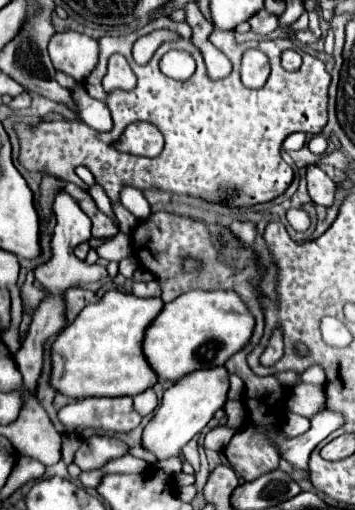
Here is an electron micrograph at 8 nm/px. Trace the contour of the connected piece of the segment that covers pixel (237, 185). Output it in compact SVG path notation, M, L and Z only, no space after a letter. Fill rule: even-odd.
M158 18L144 28L118 38L100 38L100 62L96 70L84 80L84 88L92 98L98 98L108 104L114 128L112 132L94 132L84 122L48 122L42 120L38 126L30 128L20 124L16 128L20 138L20 162L28 170L48 170L52 176L78 182L80 188L88 190L86 184L78 180L74 174L76 166L86 166L92 174L96 174L98 184L106 190L108 198L114 202L118 200L120 188L124 184L136 186L140 190L146 188L160 188L178 194L194 194L212 202L222 202L228 206L252 206L260 202L268 202L280 196L292 182L293 170L280 156L282 142L292 132L320 134L327 123L328 88L331 76L325 65L314 56L302 52L294 46L292 40L248 40L248 42L234 42L232 32L214 30L210 40L218 46L232 62L232 72L226 78L210 80L201 52L191 42L192 28L186 22L174 22L170 18ZM158 28L174 30L180 38L176 42L162 44L152 57L152 64L140 66L134 64L132 58L132 44ZM248 48L260 48L272 66L272 74L268 82L258 88L246 88L240 84L240 58L242 52ZM288 48L296 48L302 54L302 66L296 72L286 72L280 66L280 54ZM166 50L188 50L196 63L196 72L192 78L178 82L164 76L158 70L160 58ZM112 54L122 54L128 58L134 74L138 76L138 86L132 92L118 92L106 94L102 88L102 74L104 64ZM146 120L158 126L164 134L164 150L156 158L140 158L134 154L122 154L112 144L118 142L120 134L130 122Z

